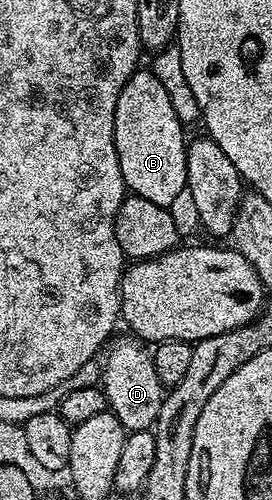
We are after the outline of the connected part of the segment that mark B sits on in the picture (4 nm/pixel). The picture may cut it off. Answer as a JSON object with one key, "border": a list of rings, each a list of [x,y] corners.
{"border":[[[138,69],[122,85],[122,93],[118,93],[118,105],[114,109],[114,145],[118,153],[118,165],[122,169],[124,186],[138,197],[146,197],[146,201],[154,201],[154,205],[171,208],[172,202],[179,195],[185,194],[186,181],[186,138],[184,127],[180,124],[180,115],[176,112],[176,103],[168,92],[168,87],[152,71]]]}

